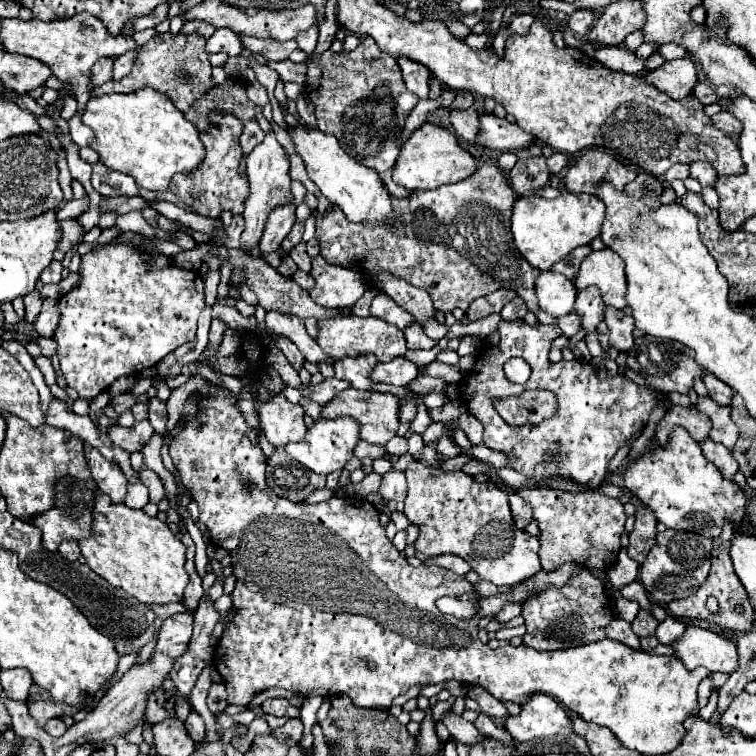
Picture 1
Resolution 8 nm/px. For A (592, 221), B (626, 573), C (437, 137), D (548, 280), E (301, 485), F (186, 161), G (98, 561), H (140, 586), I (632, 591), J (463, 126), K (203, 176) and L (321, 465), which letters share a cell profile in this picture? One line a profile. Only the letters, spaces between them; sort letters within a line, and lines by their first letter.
A
B
C
D
E
F
G H
I
J
K
L

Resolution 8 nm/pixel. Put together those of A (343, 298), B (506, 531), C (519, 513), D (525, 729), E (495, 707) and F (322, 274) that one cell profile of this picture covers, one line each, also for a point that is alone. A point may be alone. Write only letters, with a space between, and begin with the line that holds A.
A F
B
C
D
E

